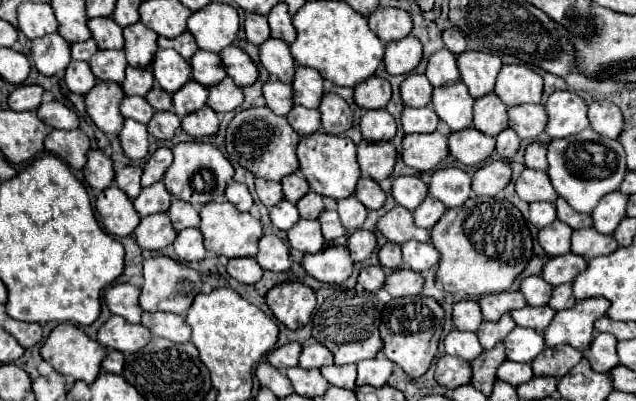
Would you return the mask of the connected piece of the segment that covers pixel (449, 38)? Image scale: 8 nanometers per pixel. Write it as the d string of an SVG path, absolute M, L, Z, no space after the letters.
M449 28L443 32L443 42L445 48L448 48L455 55L459 55L467 49L465 36L461 36L461 32L457 28Z

